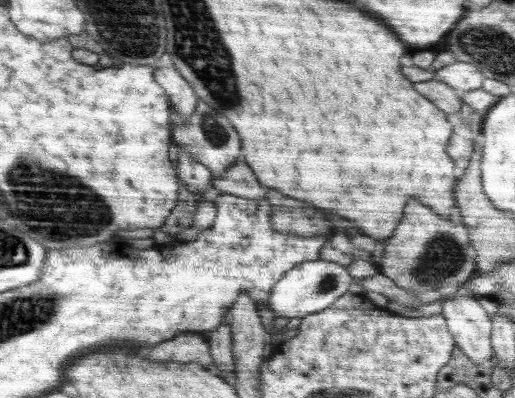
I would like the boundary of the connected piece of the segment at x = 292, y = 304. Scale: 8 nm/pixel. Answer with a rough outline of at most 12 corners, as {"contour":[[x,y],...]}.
{"contour":[[336,262],[295,266],[270,291],[275,317],[328,309],[352,276]]}

